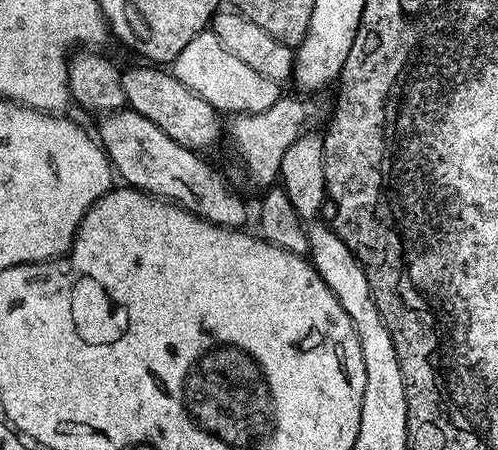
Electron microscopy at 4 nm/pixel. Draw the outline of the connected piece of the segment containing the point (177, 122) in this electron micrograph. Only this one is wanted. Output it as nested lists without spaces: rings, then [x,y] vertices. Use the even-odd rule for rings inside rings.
[[[140,62],[137,68],[125,67],[120,81],[124,87],[127,107],[142,114],[142,118],[150,118],[150,122],[154,122],[154,126],[158,126],[162,134],[170,134],[174,142],[200,154],[203,153],[203,148],[214,147],[220,136],[222,140],[222,120],[216,109],[211,108],[201,96],[182,86],[182,82],[178,82],[178,78],[171,71]]]

